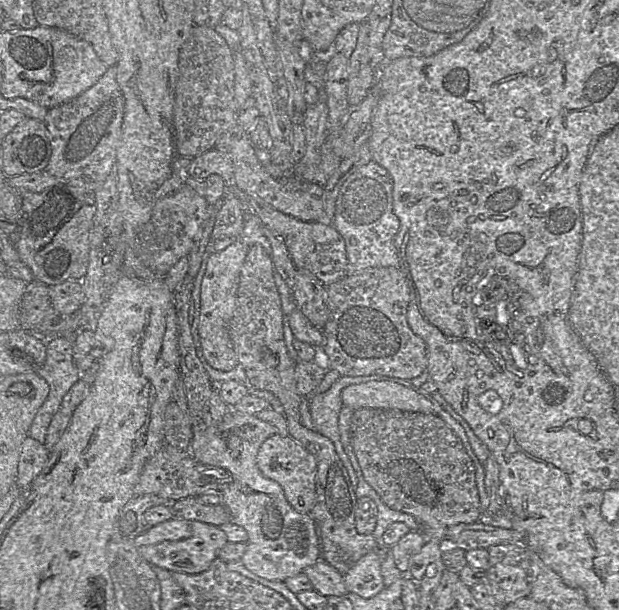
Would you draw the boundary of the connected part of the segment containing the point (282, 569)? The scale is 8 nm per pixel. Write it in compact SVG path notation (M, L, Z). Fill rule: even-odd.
M232 407L218 426L209 427L202 421L196 421L191 452L198 461L224 468L232 474L232 481L222 485L223 505L230 514L230 522L243 527L248 533L246 551L241 559L243 565L259 577L269 581L285 582L286 579L302 573L306 567L314 565L321 556L321 550L316 523L311 515L297 512L287 501L281 485L264 476L257 465L260 446L267 438L277 433L277 427L271 423Z

